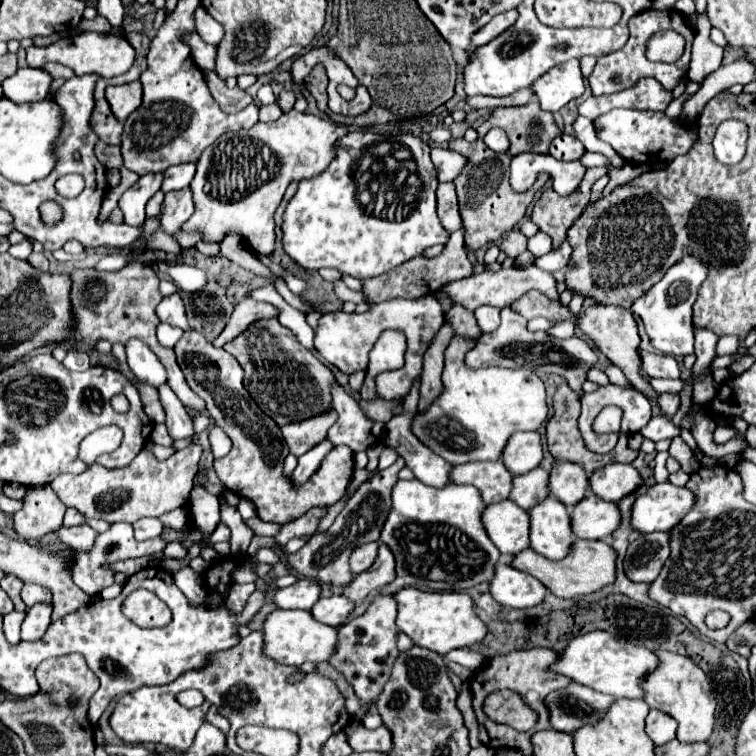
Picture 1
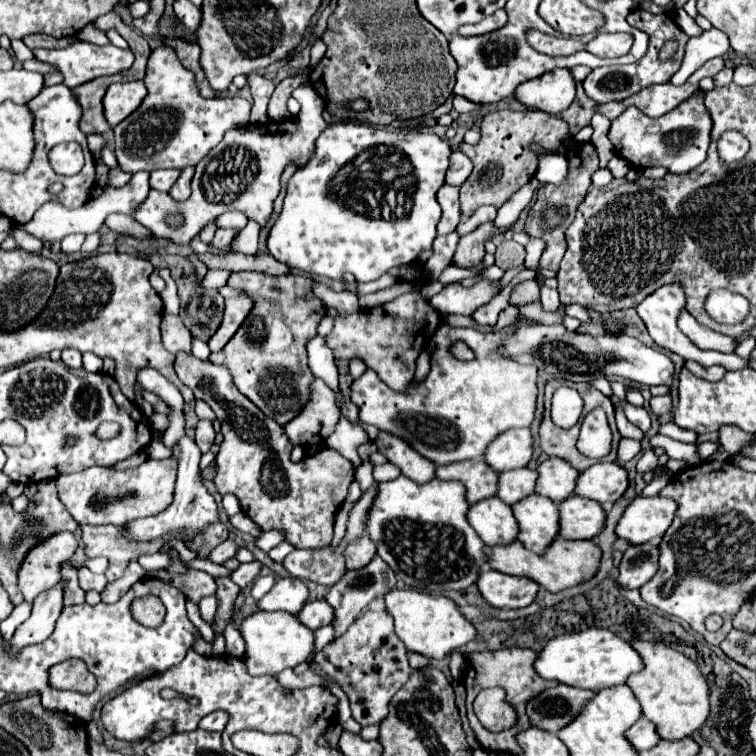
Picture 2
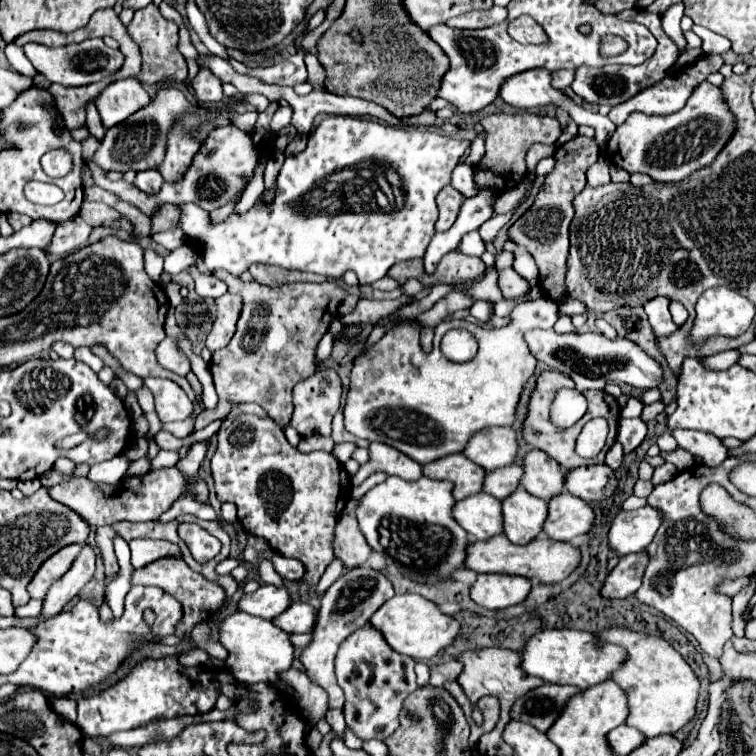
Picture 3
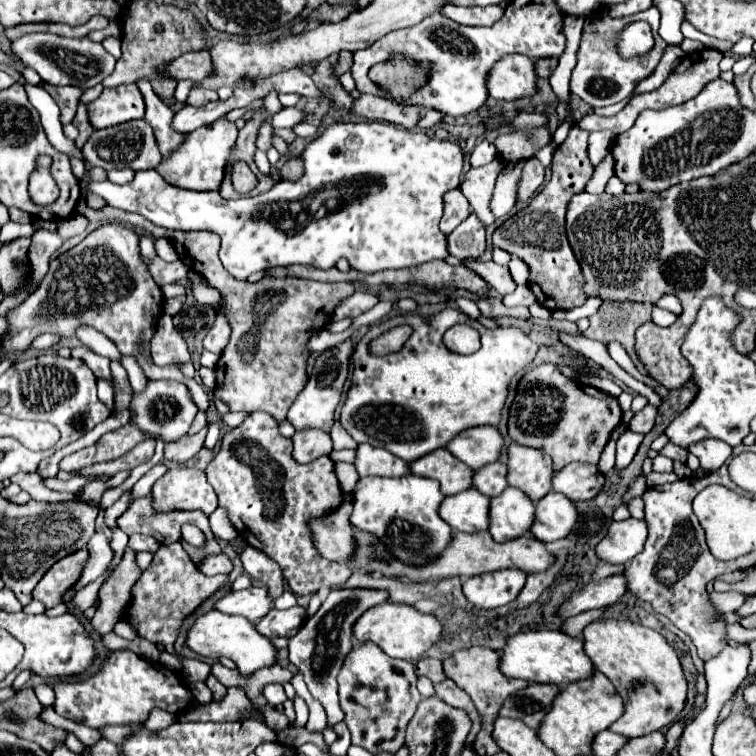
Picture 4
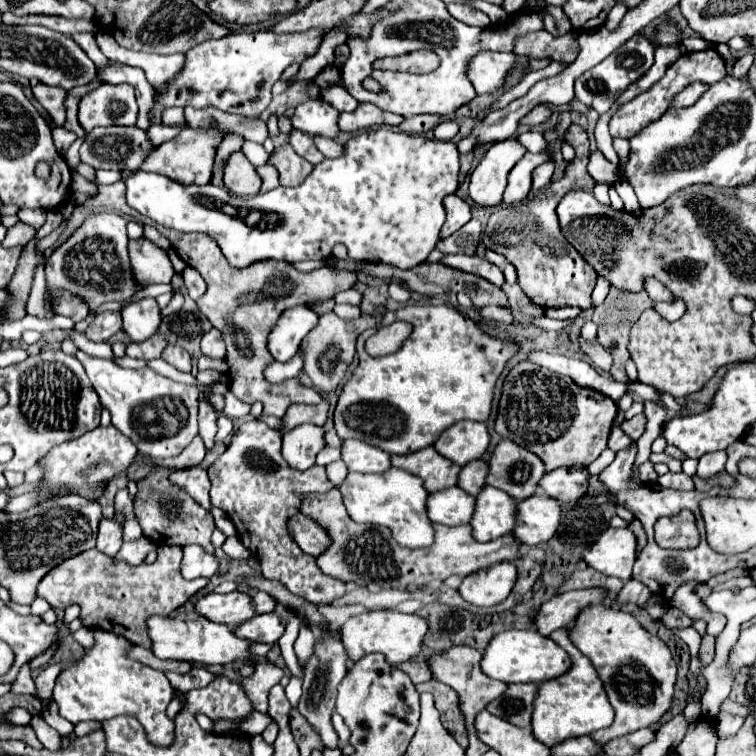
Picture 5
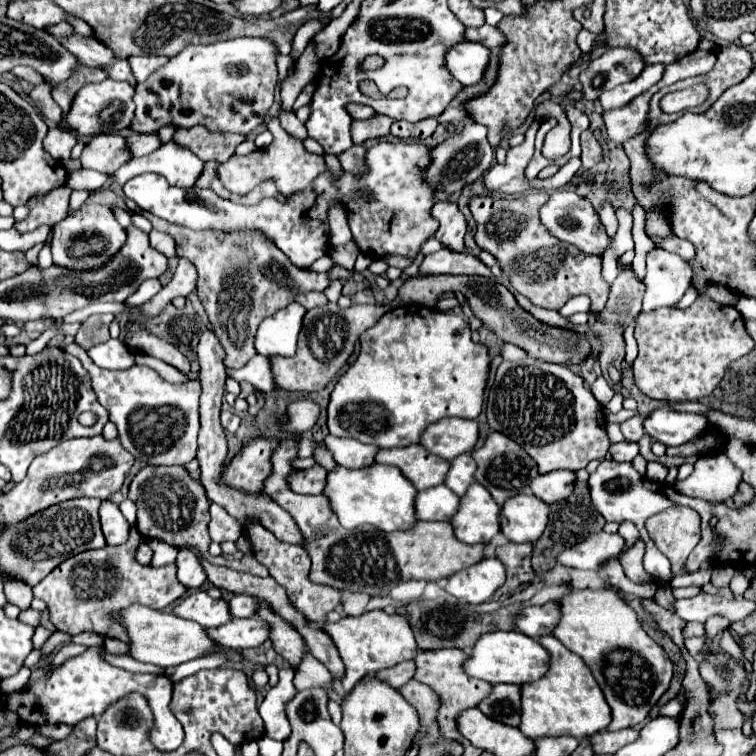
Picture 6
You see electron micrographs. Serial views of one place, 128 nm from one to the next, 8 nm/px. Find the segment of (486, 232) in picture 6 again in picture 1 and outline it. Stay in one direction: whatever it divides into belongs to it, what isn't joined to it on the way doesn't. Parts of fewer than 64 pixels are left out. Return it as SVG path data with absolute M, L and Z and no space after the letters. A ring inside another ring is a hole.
M586 168L580 186L572 194L560 196L552 188L546 188L536 200L530 220L552 238L552 250L558 250L560 244L566 240L568 228L590 202L592 184L604 174L606 170L602 168Z

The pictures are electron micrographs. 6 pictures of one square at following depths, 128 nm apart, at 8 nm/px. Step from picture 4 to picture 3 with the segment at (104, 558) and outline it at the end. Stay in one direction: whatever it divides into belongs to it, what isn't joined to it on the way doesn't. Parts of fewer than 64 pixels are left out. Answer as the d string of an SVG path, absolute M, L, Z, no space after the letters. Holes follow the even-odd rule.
M84 546L80 556L74 560L72 568L52 584L48 590L48 596L42 606L42 616L56 616L62 612L62 608L78 596L78 592L84 588L84 584L90 582L96 570L96 550L92 546Z

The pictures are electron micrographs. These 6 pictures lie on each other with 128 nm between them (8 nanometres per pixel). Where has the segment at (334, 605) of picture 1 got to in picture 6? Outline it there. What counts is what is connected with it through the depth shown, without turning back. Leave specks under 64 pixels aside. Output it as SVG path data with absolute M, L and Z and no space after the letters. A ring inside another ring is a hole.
M246 618L246 620L230 620L224 626L206 630L206 634L220 648L244 650L260 646L268 638L268 628L264 628L262 620Z

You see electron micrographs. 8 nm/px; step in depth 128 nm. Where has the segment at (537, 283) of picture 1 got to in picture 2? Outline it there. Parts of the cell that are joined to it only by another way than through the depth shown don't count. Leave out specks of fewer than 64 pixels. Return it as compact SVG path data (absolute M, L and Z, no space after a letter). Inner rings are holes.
M482 280L472 288L462 288L462 286L446 286L440 294L436 294L430 300L430 306L438 310L440 314L466 314L470 316L478 306L486 304L492 300L498 292L498 282L492 280ZM540 288L540 296L542 296L542 306L546 312L556 312L560 308L560 300L558 300L558 292L550 290L550 288Z

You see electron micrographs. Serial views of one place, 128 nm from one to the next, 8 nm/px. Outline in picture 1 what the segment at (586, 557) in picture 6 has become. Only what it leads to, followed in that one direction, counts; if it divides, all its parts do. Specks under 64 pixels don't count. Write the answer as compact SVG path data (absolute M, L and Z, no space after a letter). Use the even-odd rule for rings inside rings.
M670 482L654 484L646 494L636 498L630 526L640 534L668 532L692 510L694 502L696 498L686 488Z

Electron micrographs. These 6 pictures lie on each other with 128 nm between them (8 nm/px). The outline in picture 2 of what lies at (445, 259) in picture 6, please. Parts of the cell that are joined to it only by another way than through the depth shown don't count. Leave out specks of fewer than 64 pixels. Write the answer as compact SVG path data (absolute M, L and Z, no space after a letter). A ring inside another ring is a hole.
M524 280L520 284L516 284L516 288L510 292L510 304L526 304L526 302L534 302L540 296L540 286L536 284L536 280Z

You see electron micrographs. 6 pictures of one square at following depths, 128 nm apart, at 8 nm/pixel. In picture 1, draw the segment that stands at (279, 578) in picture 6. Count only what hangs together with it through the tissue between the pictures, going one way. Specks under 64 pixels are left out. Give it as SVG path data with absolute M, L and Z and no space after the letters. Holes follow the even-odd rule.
M194 330L184 332L174 352L188 386L206 402L206 410L210 412L214 424L218 424L232 440L232 450L224 458L214 460L214 470L220 482L236 496L244 496L254 502L260 520L288 524L304 516L310 508L332 506L344 496L354 474L352 450L348 446L332 448L310 480L296 488L292 478L284 474L288 446L282 438L280 426L274 424L274 420L270 420L248 396L248 390L242 386L242 368L236 358L224 348L214 348Z

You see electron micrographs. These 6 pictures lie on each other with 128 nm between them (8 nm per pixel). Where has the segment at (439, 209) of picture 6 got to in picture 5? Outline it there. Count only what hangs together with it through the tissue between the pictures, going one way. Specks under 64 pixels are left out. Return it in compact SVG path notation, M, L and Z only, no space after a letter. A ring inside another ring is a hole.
M450 194L444 198L444 208L446 208L446 222L442 226L440 238L452 236L458 228L462 228L472 216L470 216L470 206L460 200L456 194Z

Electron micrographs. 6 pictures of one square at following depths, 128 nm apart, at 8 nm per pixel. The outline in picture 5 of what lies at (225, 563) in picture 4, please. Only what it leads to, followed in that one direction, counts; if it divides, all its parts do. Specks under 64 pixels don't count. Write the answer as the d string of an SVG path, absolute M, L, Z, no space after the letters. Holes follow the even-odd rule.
M184 546L182 552L184 552L184 558L182 558L180 572L186 580L210 578L212 574L216 574L218 570L216 556L206 554L202 548L196 548L196 546Z

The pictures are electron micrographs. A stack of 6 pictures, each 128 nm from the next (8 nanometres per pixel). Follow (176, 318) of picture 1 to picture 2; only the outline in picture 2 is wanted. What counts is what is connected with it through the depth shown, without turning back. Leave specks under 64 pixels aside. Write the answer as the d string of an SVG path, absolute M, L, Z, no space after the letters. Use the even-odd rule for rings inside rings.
M168 269L160 270L159 274L164 279L164 282L166 282L164 291L160 293L160 297L164 300L164 310L170 312L170 314L179 314L180 299L177 285L174 284L174 280L171 278ZM193 338L192 341L192 353L194 356L201 360L207 360L211 354L211 351L207 345L207 343L198 340L197 338Z

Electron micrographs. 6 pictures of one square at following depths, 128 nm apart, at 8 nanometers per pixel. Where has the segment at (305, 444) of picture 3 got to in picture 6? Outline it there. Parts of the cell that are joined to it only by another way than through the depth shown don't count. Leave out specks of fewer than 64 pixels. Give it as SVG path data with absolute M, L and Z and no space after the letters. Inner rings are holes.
M280 440L278 448L272 452L270 464L272 464L272 472L270 476L264 480L264 494L268 498L272 498L276 504L280 504L296 522L296 526L302 532L304 544L302 548L308 552L310 560L312 560L312 568L310 568L310 582L316 584L328 584L336 590L348 590L348 592L366 592L368 596L378 596L378 594L388 594L394 586L398 586L400 582L408 582L408 580L440 580L440 578L448 578L452 572L458 572L462 568L468 568L472 564L476 564L478 560L482 560L482 548L480 544L464 544L460 540L456 540L456 536L452 536L452 526L448 522L416 522L412 528L408 530L394 530L394 532L358 532L358 530L346 530L340 526L340 522L336 520L334 512L328 508L328 502L324 498L324 494L318 495L300 495L294 494L288 484L286 484L286 476L288 472L292 472L290 468L290 460L296 456L296 440Z

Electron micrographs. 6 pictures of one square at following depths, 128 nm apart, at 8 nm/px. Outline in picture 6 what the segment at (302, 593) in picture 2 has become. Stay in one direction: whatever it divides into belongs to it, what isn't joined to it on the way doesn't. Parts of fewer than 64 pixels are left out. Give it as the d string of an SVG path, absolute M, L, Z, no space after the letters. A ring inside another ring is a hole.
M192 592L186 596L174 610L174 616L198 622L202 628L216 628L232 620L228 616L228 602L226 600L212 600L206 592Z

